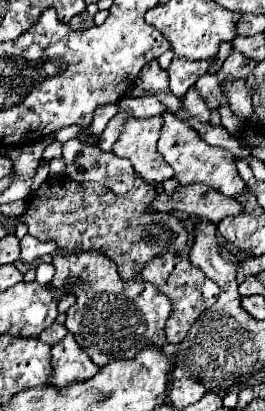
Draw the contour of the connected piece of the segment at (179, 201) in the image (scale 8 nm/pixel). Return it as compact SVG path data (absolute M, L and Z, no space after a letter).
M205 185L177 187L173 197L167 197L167 193L159 193L153 201L153 211L183 211L187 215L213 221L215 225L225 217L241 213L241 209L243 205L237 199L229 199Z

